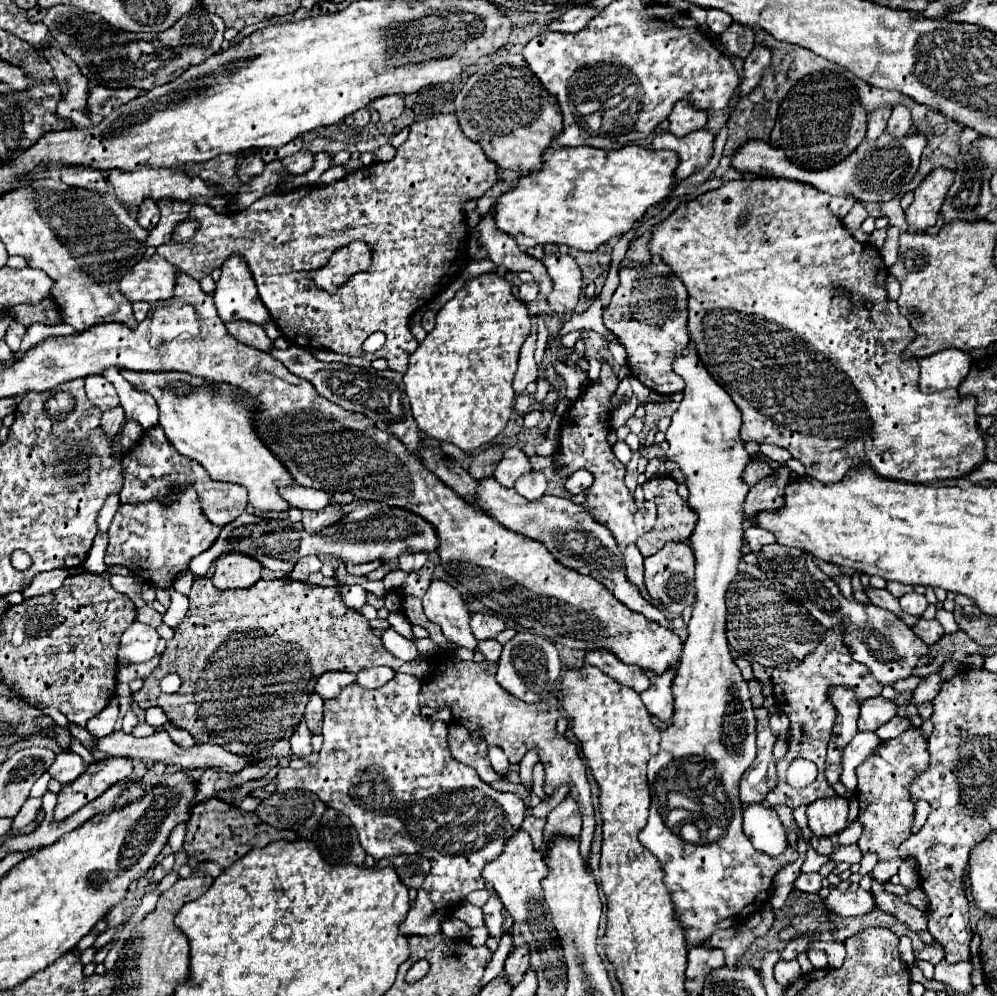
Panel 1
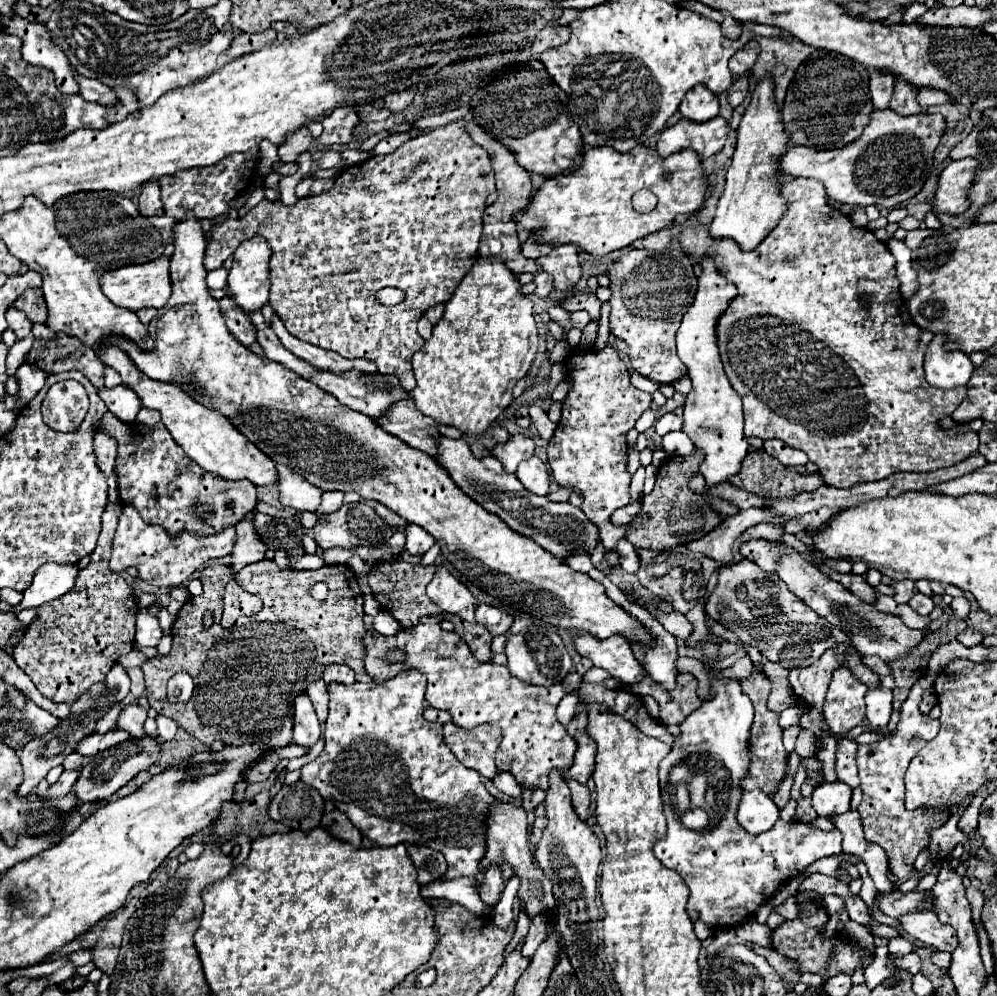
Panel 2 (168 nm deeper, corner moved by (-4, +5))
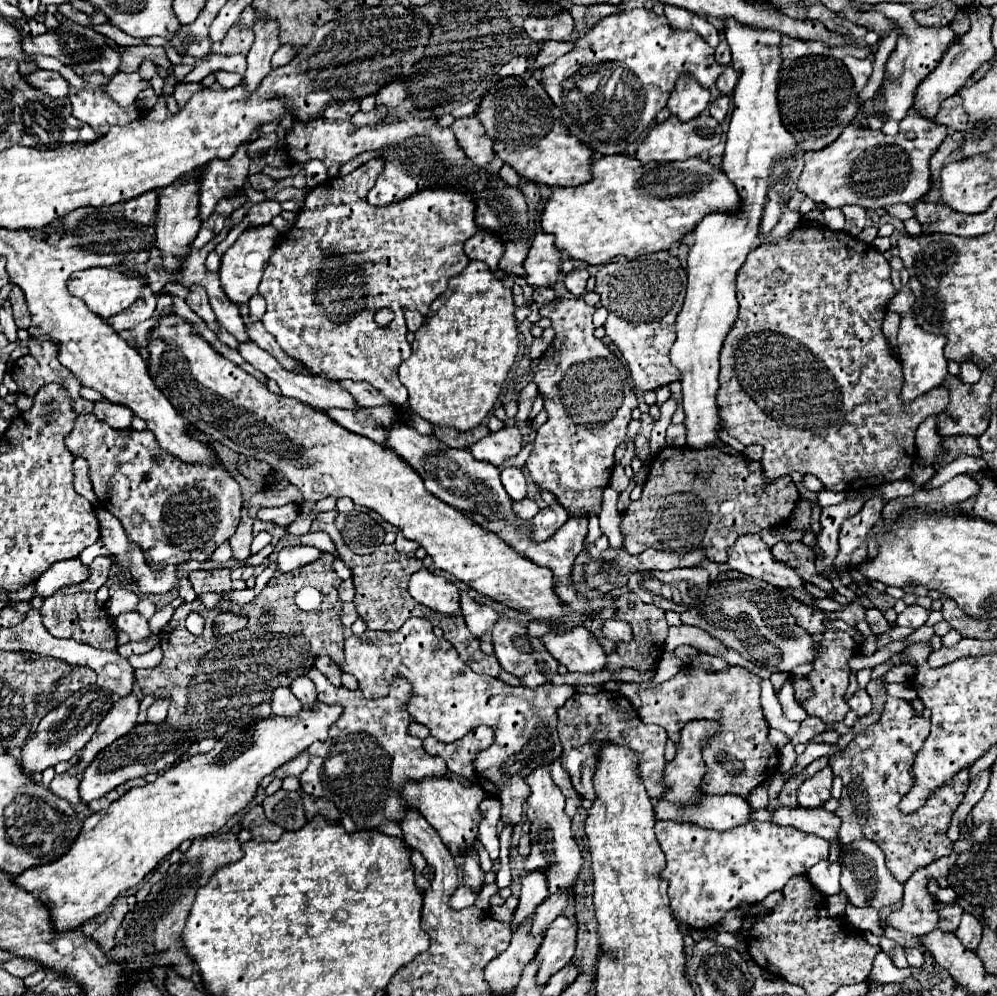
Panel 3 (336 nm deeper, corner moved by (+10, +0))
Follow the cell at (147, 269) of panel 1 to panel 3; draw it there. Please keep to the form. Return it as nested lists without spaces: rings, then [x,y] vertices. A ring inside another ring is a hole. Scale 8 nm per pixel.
[[[93,267],[93,269],[83,269],[83,271],[73,273],[67,281],[67,289],[71,291],[71,295],[83,299],[93,313],[101,315],[103,319],[109,319],[111,315],[125,311],[139,299],[141,291],[145,289],[145,277],[125,275],[125,273],[121,273],[117,269],[109,269],[109,267]]]

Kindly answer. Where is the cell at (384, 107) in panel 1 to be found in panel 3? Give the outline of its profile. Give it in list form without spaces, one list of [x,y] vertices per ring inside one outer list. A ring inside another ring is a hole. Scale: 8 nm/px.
[[[393,81],[393,83],[389,83],[387,87],[383,87],[377,95],[375,95],[375,99],[377,99],[377,107],[389,107],[389,109],[393,109],[393,107],[397,107],[403,99],[405,99],[405,87],[403,87],[403,83],[401,81]]]

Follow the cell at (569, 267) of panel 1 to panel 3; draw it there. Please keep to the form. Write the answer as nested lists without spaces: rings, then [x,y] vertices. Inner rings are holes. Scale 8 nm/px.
[[[537,229],[533,245],[525,259],[525,281],[531,287],[551,287],[557,281],[561,251],[557,251],[553,241],[553,235]]]

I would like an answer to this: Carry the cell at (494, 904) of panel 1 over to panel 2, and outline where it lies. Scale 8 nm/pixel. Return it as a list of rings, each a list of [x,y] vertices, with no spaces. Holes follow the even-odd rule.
[[[491,864],[487,870],[485,870],[485,878],[479,886],[479,894],[481,894],[481,900],[487,904],[487,906],[493,906],[499,896],[503,892],[503,878],[501,878],[501,868],[497,864]]]

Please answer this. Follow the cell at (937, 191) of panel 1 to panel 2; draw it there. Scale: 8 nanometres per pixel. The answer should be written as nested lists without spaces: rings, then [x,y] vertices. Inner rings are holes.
[[[963,158],[951,162],[939,178],[939,188],[935,194],[935,208],[947,214],[963,214],[971,202],[967,200],[969,188],[975,182],[979,162],[975,158]]]

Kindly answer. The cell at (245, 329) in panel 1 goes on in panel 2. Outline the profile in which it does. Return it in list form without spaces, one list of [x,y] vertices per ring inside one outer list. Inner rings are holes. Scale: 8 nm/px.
[[[211,290],[211,296],[217,298],[221,314],[225,318],[225,324],[229,328],[229,332],[243,344],[243,346],[251,346],[257,338],[255,338],[255,330],[251,328],[251,324],[247,322],[247,314],[241,312],[241,308],[231,302],[231,298],[225,296],[223,290]]]

